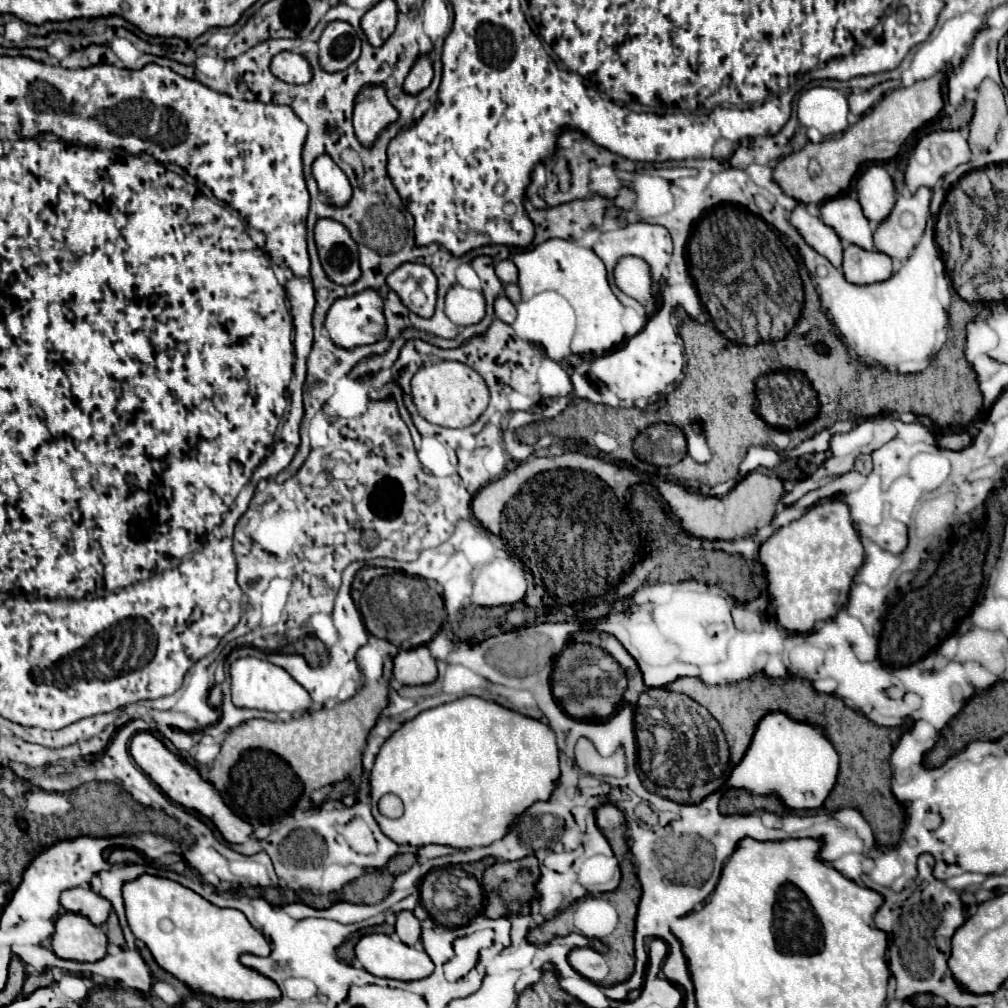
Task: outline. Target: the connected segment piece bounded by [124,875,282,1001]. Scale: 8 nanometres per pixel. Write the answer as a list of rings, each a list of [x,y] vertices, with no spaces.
[[[142,875],[136,881],[130,881],[124,885],[124,905],[126,905],[126,919],[136,939],[144,941],[150,949],[156,963],[186,983],[190,991],[212,995],[216,999],[228,999],[228,1001],[278,1001],[280,989],[260,973],[244,967],[238,959],[240,953],[254,953],[260,957],[270,955],[270,943],[266,937],[250,925],[246,915],[236,909],[220,909],[200,895],[196,895],[192,889],[186,889],[170,879],[154,877],[154,875]]]

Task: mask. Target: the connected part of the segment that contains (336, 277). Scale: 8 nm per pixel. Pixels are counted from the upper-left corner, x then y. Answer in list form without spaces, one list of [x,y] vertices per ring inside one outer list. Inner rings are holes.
[[[320,219],[314,233],[320,263],[328,279],[338,285],[352,285],[352,281],[358,281],[358,245],[350,237],[348,229],[334,219]]]

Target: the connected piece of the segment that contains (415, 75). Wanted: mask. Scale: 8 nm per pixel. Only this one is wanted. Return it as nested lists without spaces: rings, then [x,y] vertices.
[[[422,55],[416,65],[412,67],[412,71],[408,73],[406,81],[404,81],[404,91],[408,95],[418,95],[420,91],[424,91],[432,81],[432,65],[430,59],[426,55]]]

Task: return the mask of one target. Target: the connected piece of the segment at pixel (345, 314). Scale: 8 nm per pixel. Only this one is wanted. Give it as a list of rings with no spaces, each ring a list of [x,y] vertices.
[[[366,289],[366,291],[356,293],[352,297],[338,299],[330,307],[324,327],[326,327],[332,343],[336,347],[342,347],[342,349],[354,349],[354,347],[370,345],[370,343],[376,343],[376,341],[384,339],[382,335],[386,333],[386,321],[384,321],[384,313],[382,313],[380,295],[374,289]]]

